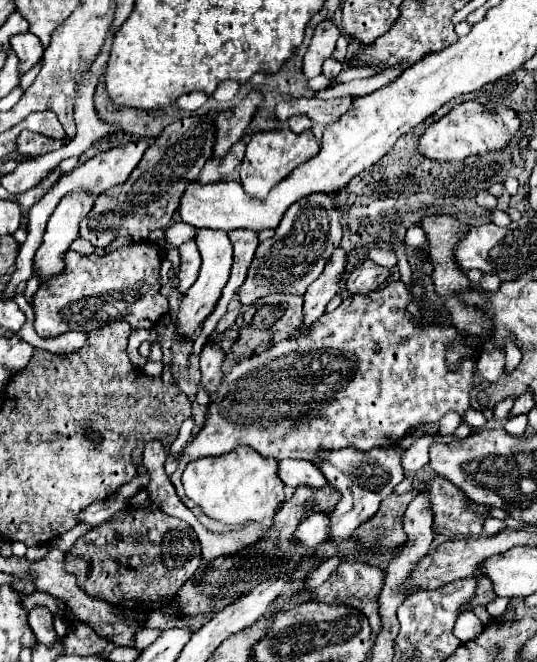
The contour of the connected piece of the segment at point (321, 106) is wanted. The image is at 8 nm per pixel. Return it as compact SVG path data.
M343 96L343 98L335 98L335 100L315 100L315 98L311 98L309 118L317 124L329 126L329 124L337 122L339 116L343 116L351 108L353 100L355 100L355 96Z

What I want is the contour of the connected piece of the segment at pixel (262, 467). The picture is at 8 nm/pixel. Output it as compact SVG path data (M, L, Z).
M249 446L235 448L217 458L199 458L187 464L183 472L183 486L187 496L201 506L201 510L223 524L245 524L249 520L273 518L279 502L283 502L283 488L277 476L277 460L263 458Z

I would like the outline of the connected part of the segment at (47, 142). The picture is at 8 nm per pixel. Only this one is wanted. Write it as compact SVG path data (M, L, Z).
M21 132L19 140L17 140L17 150L23 156L39 156L39 154L47 154L51 150L57 150L61 146L59 140L41 136L41 134L33 134L33 132Z

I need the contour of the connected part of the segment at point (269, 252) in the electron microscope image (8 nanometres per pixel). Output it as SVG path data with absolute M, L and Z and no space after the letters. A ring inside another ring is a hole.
M313 192L287 208L275 236L269 242L261 242L255 252L247 280L237 292L243 304L253 304L271 294L305 296L307 286L319 278L333 248L341 242L343 212L337 208L337 194L339 192Z

